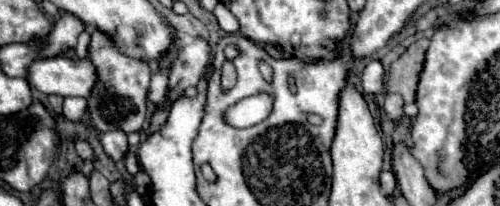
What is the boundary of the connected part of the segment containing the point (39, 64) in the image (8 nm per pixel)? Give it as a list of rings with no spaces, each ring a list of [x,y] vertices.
[[[35,58],[27,68],[27,82],[43,94],[87,98],[95,82],[95,66],[87,58]]]

